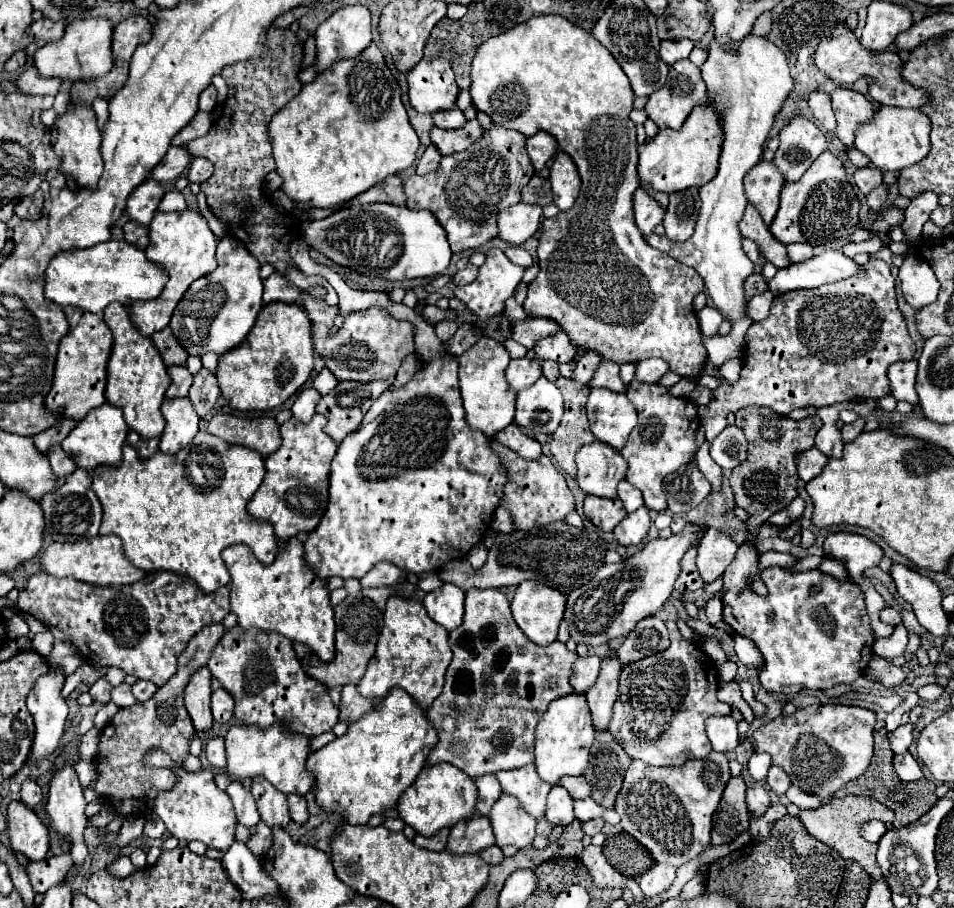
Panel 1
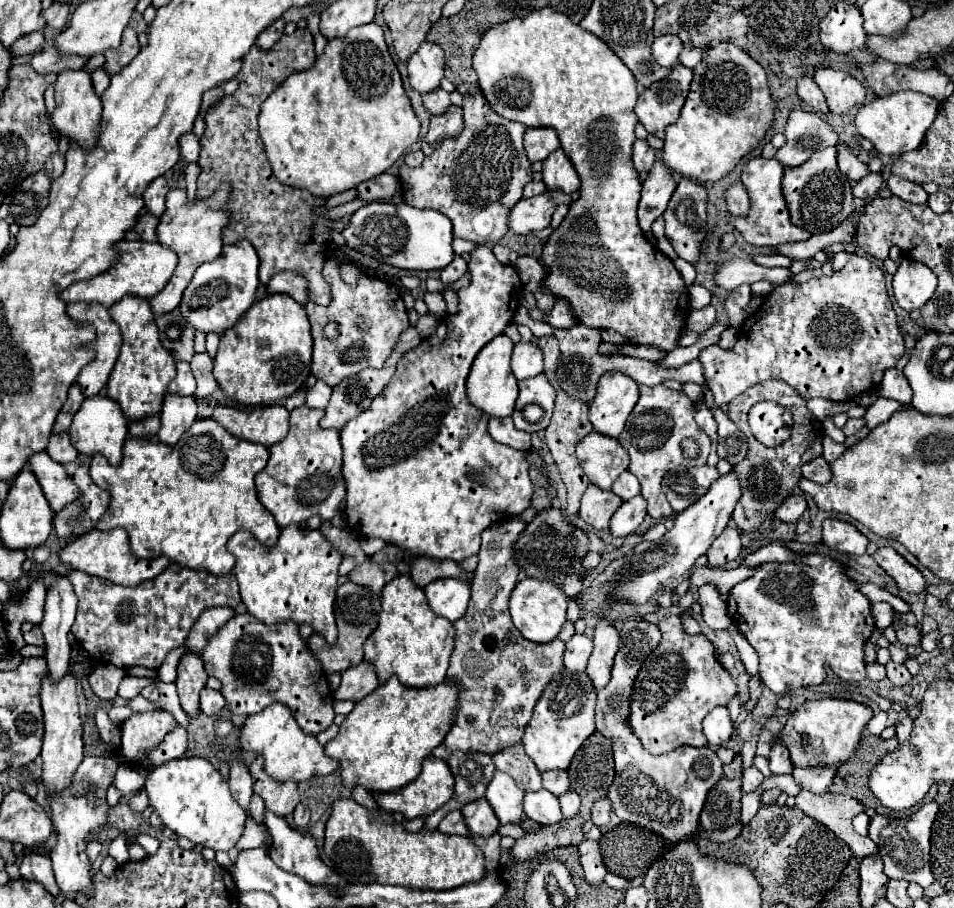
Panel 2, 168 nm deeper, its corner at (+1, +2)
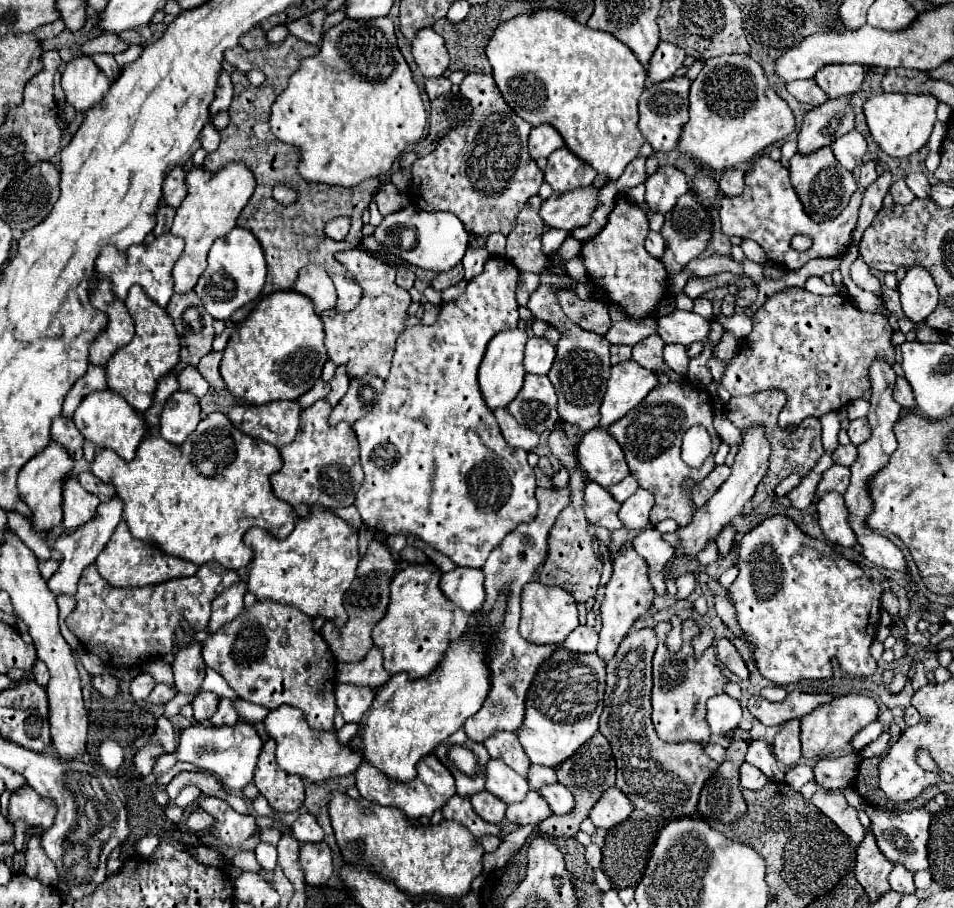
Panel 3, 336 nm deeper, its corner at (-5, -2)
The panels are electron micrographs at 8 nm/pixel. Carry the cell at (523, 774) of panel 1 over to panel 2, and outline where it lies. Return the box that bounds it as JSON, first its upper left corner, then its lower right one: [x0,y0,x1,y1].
[493,745,543,793]

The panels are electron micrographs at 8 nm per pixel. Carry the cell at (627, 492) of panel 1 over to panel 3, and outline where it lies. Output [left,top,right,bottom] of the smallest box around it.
[609,475,639,503]

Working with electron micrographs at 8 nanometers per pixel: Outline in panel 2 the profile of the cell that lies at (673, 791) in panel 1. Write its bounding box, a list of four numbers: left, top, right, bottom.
[595,619,723,845]

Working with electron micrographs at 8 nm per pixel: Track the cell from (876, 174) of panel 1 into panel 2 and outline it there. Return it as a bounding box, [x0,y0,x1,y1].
[837,145,871,181]

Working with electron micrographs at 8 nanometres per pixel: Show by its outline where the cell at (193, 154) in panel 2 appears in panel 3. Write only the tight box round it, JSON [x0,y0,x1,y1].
[199,121,219,153]

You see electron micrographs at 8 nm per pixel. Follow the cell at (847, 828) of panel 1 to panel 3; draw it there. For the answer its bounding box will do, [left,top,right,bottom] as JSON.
[811,791,865,843]

